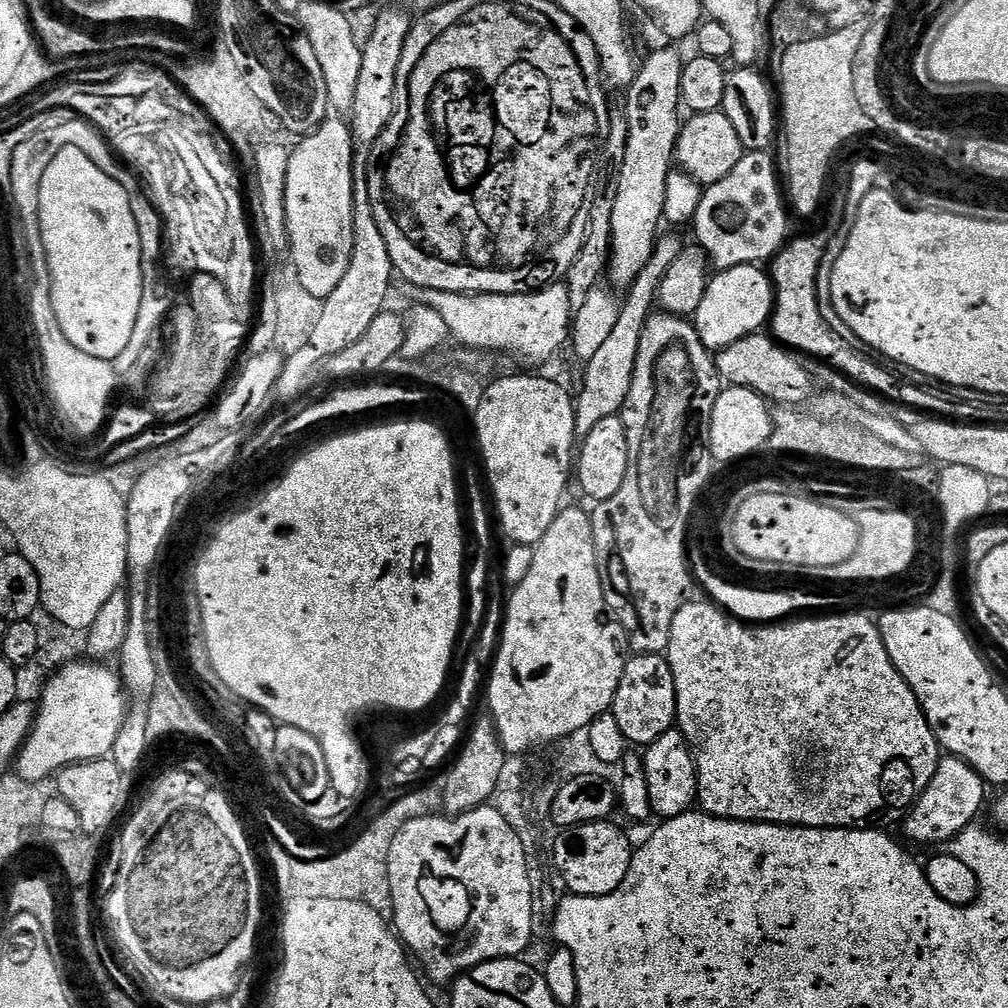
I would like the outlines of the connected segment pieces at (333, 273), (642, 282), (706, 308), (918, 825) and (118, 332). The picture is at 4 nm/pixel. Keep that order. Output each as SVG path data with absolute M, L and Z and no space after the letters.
M335 118L319 125L313 136L308 136L295 149L291 149L286 170L286 222L290 263L297 267L300 284L312 296L329 296L342 282L346 266L350 266L350 254L354 246L354 214L352 213L352 129Z
M661 235L650 254L650 262L642 266L642 270L634 278L632 285L626 290L628 297L623 297L620 306L620 317L614 322L614 330L606 337L606 342L599 348L594 358L583 365L584 381L580 384L580 393L575 393L574 426L577 437L584 437L602 422L602 418L617 415L623 409L626 398L630 394L630 386L634 382L634 366L638 362L638 346L644 321L653 315L658 304L662 278L674 266L674 258L678 258L686 247L686 241L680 236Z
M743 264L715 273L708 282L702 302L694 309L694 327L709 350L719 350L742 338L759 333L774 311L774 285L763 267Z
M941 755L930 786L907 813L904 832L916 844L944 844L956 835L967 833L973 827L976 815L984 804L986 782L970 765L957 756Z
M67 148L58 154L54 154L54 162L46 166L46 174L42 174L40 179L40 191L36 197L36 206L40 213L40 235L39 243L44 244L44 256L48 259L46 263L46 276L52 285L50 291L54 304L54 314L58 318L58 326L66 338L81 352L83 356L90 360L106 360L116 362L119 356L123 357L128 351L128 343L134 334L134 326L138 322L138 306L142 306L142 242L138 242L138 225L134 222L134 213L130 211L130 202L126 199L126 190L114 182L114 178L106 178L82 150Z

